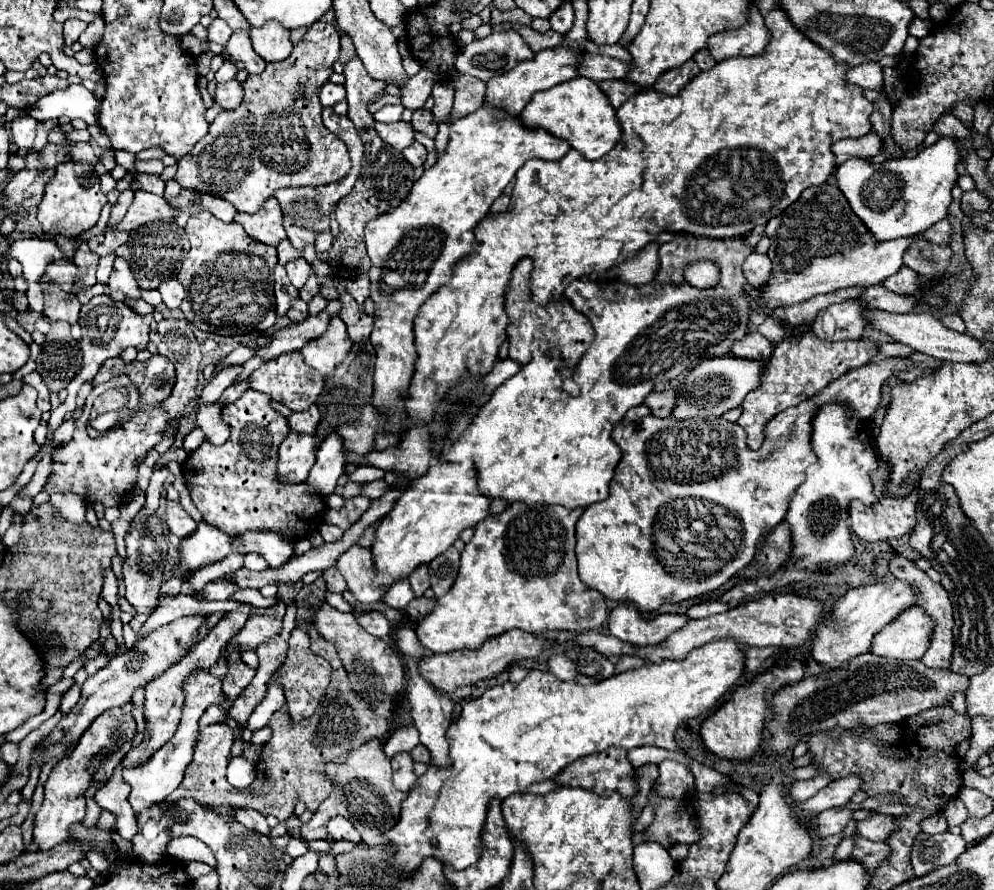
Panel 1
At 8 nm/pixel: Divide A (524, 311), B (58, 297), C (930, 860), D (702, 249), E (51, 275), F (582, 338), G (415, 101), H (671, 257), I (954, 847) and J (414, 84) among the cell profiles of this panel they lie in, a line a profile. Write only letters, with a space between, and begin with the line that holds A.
A F
B
C I
D H
E
G J

